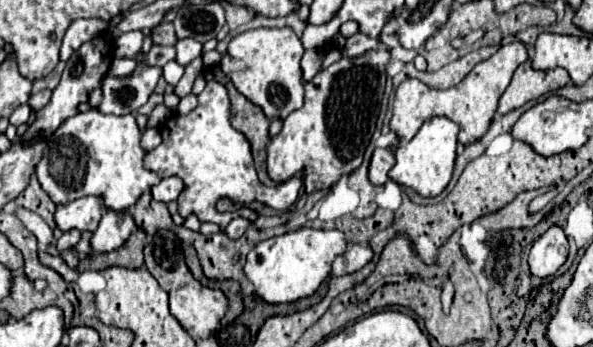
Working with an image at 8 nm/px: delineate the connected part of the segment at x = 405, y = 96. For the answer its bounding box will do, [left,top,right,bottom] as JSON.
[391,42,527,144]

